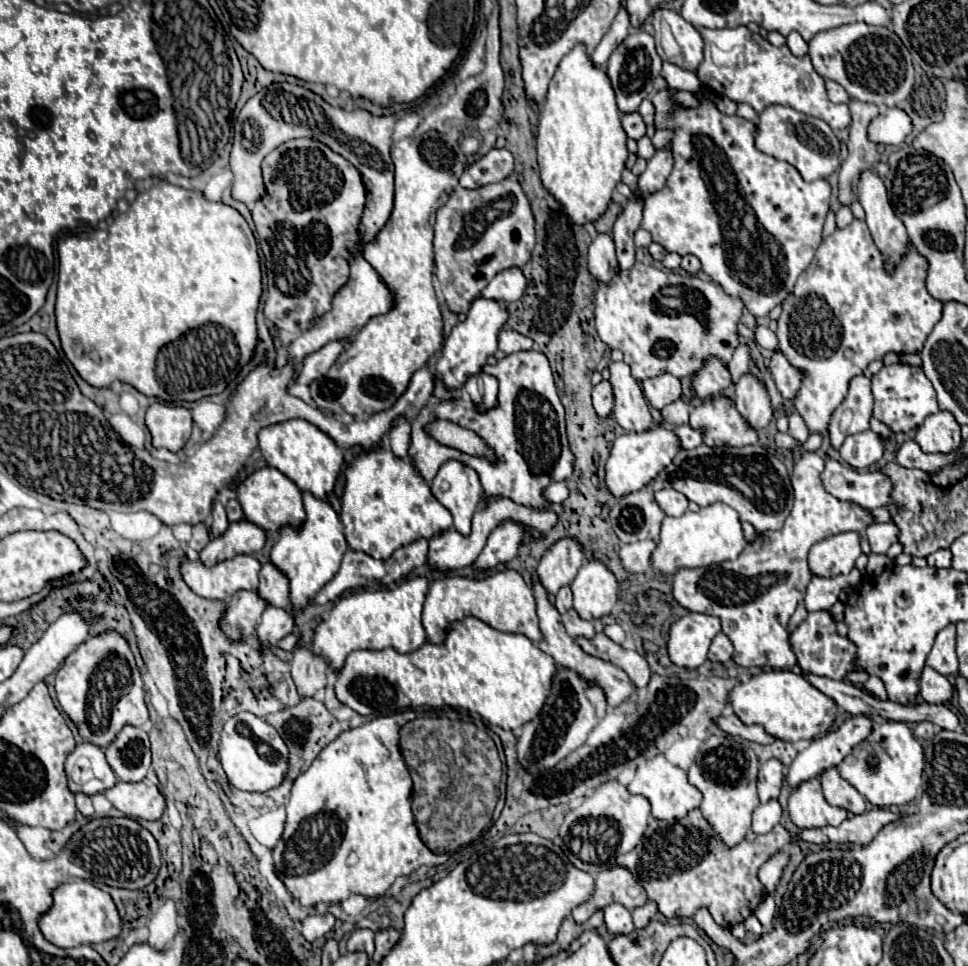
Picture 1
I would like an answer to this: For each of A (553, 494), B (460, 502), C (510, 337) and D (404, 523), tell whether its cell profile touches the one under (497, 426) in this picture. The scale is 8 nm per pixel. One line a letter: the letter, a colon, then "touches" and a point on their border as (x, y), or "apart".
A: touches (545, 487)
B: touches (465, 465)
C: touches (515, 351)
D: touches (417, 470)

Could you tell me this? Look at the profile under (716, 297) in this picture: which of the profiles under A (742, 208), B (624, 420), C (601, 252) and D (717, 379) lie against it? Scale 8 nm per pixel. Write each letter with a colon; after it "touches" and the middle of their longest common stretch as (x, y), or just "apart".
A: touches (728, 293)
B: touches (631, 372)
C: touches (610, 279)
D: touches (705, 364)

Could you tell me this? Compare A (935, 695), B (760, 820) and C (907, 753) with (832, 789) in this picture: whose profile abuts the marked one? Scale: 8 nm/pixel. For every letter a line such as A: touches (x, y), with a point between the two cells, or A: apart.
A: apart
B: apart
C: touches (851, 784)

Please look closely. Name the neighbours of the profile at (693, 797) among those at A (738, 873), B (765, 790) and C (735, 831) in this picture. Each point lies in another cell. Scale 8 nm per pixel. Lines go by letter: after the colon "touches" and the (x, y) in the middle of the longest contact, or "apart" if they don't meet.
A: touches (674, 818)
B: apart
C: touches (695, 787)

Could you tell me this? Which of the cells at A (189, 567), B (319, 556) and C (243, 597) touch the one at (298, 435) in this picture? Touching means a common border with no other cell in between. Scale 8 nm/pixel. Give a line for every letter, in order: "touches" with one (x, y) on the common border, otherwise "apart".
A: apart
B: touches (314, 495)
C: apart

